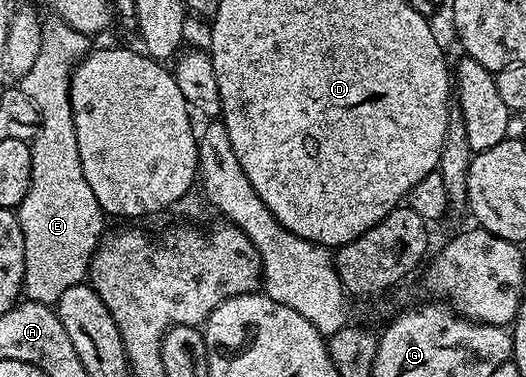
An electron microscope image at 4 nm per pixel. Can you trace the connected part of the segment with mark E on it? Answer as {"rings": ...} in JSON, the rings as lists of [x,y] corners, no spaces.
{"rings":[[[57,16],[50,17],[43,27],[41,36],[41,50],[31,65],[30,72],[26,72],[18,82],[40,113],[40,131],[32,139],[32,186],[26,196],[20,201],[18,217],[22,236],[24,237],[24,289],[23,297],[29,302],[41,302],[52,306],[66,292],[66,288],[81,285],[88,278],[88,268],[92,264],[92,255],[100,244],[105,233],[104,221],[106,215],[101,210],[98,200],[94,200],[94,192],[90,192],[90,184],[86,184],[86,176],[82,172],[82,160],[78,156],[78,140],[76,129],[72,123],[72,109],[70,108],[70,80],[77,62],[89,53],[89,35],[75,31]]]}

